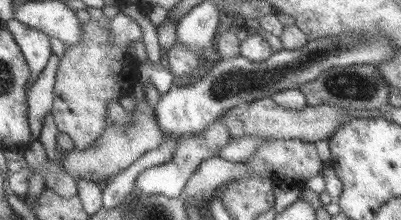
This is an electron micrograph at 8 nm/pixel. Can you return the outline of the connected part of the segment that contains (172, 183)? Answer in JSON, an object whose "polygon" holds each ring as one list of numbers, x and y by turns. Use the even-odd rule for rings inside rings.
{"polygon":[[218,118,214,124,212,124,212,130,208,130,208,134,202,134,202,136,192,136,190,140,180,140,176,144,176,150,174,150,174,156,170,162,166,164,158,164,158,166,152,166,152,168,146,168,138,174,136,182,134,182,134,190,132,194,142,194,142,196,156,196,156,194,162,194,166,198,180,198,182,196,182,190,188,182,188,178,198,170,200,164,204,164,208,158,216,158,216,152,226,146,230,142,228,134,226,134,226,126,222,124,222,120]]}

